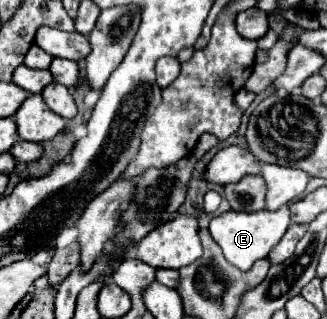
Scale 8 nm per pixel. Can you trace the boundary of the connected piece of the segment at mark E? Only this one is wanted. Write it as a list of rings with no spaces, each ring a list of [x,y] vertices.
[[[284,206],[284,208],[278,208],[276,212],[260,210],[260,212],[250,212],[250,214],[230,210],[212,218],[208,230],[212,238],[220,244],[226,260],[240,270],[248,270],[256,260],[268,256],[268,252],[280,242],[288,226],[290,226],[290,210],[288,206]]]

